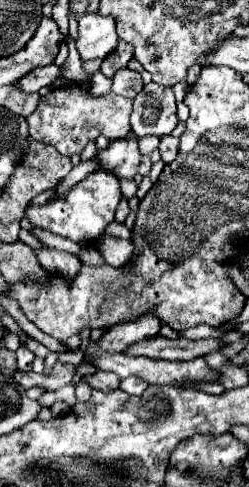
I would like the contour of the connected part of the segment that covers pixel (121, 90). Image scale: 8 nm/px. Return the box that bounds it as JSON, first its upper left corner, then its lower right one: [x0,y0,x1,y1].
[113,68,143,98]

